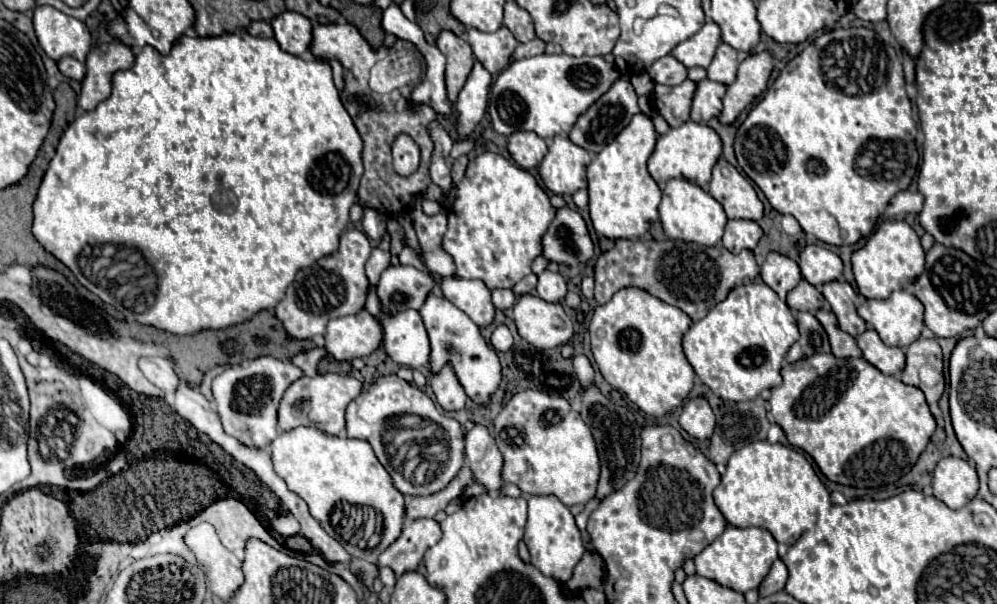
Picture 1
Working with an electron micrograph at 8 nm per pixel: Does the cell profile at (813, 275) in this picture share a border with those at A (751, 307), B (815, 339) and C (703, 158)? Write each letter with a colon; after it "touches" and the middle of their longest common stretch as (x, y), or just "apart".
A: apart
B: apart
C: apart

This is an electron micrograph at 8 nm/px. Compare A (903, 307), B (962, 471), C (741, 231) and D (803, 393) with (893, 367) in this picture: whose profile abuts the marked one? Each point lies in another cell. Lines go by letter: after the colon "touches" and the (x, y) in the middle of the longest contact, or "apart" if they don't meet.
A: touches (882, 340)
B: apart
C: apart
D: touches (878, 368)

